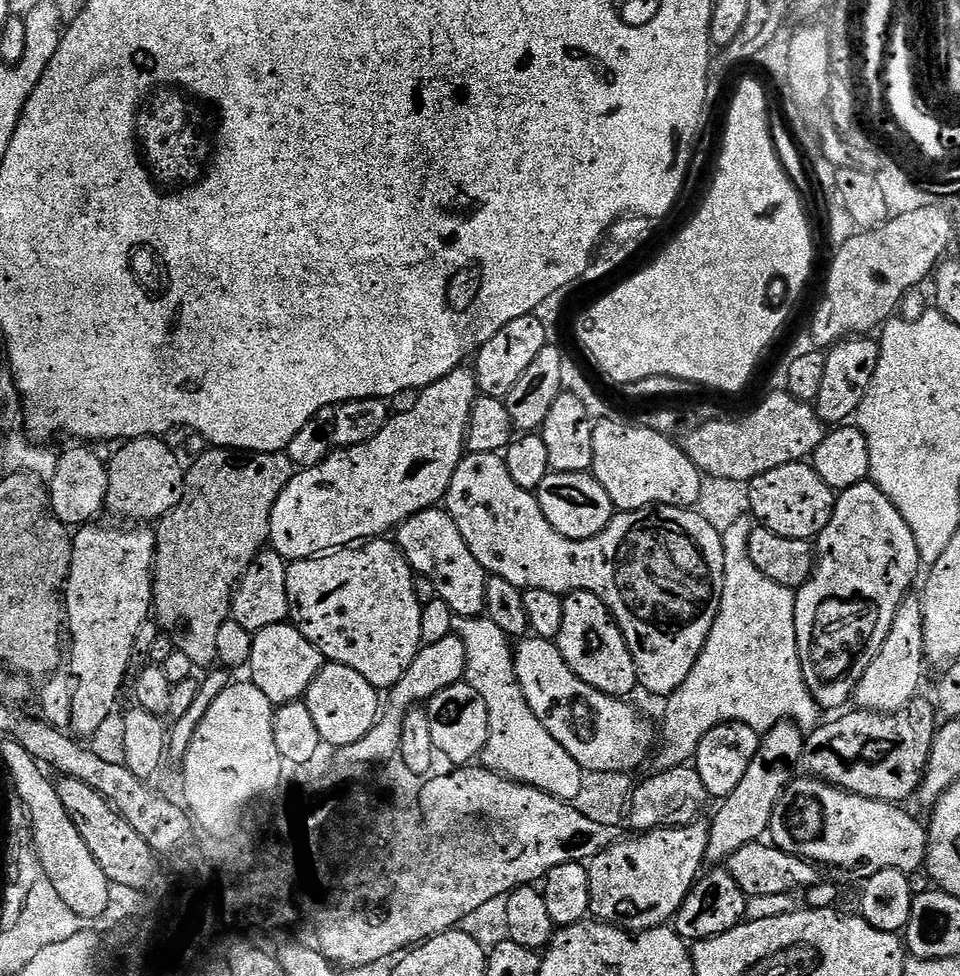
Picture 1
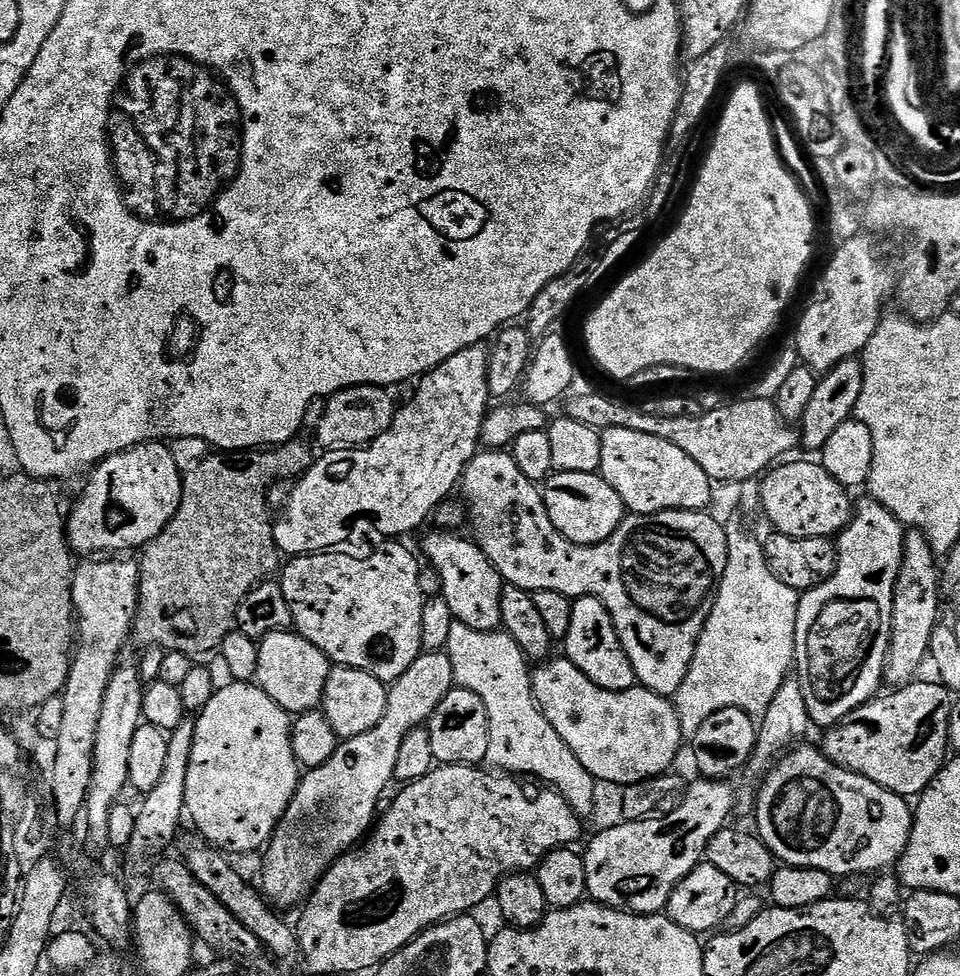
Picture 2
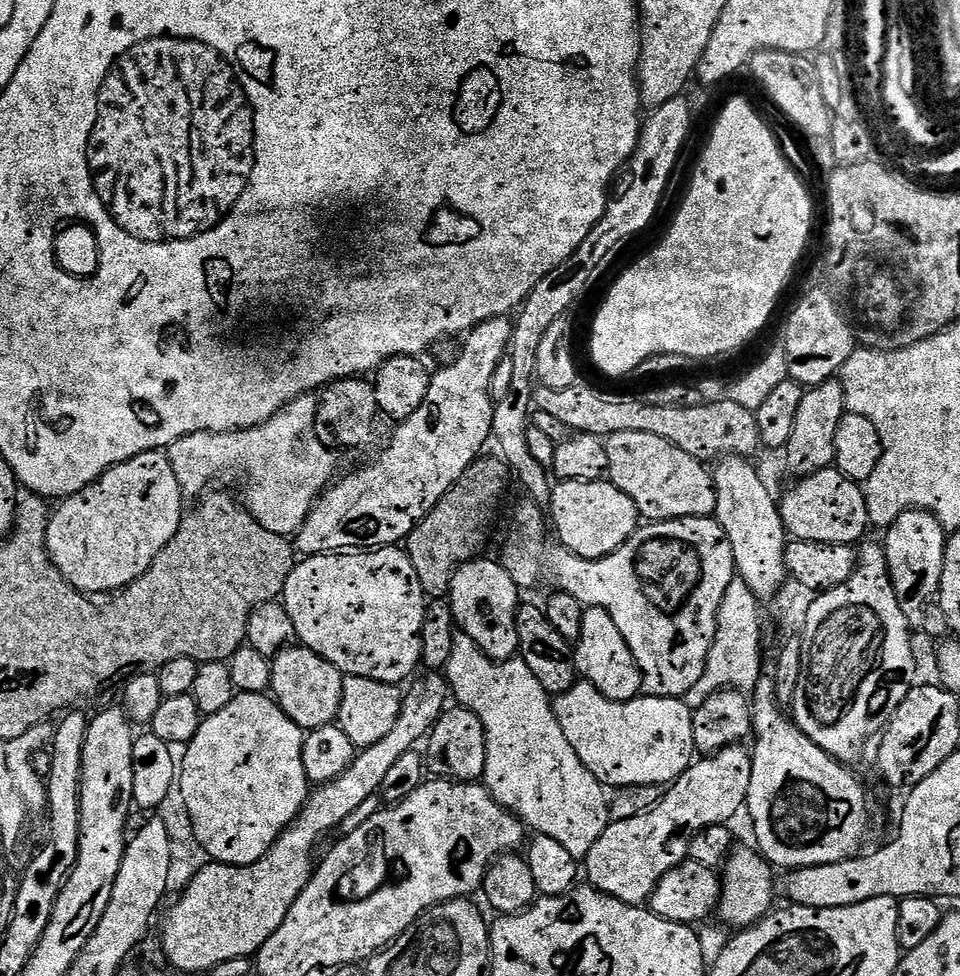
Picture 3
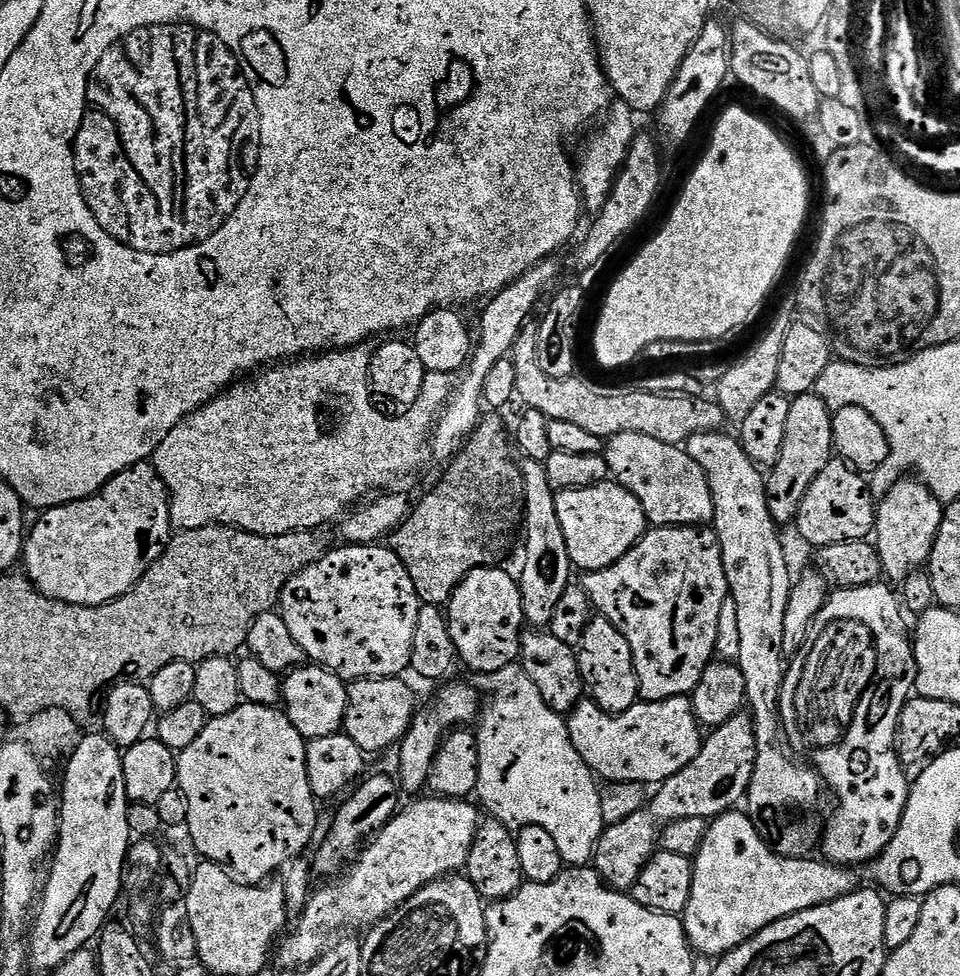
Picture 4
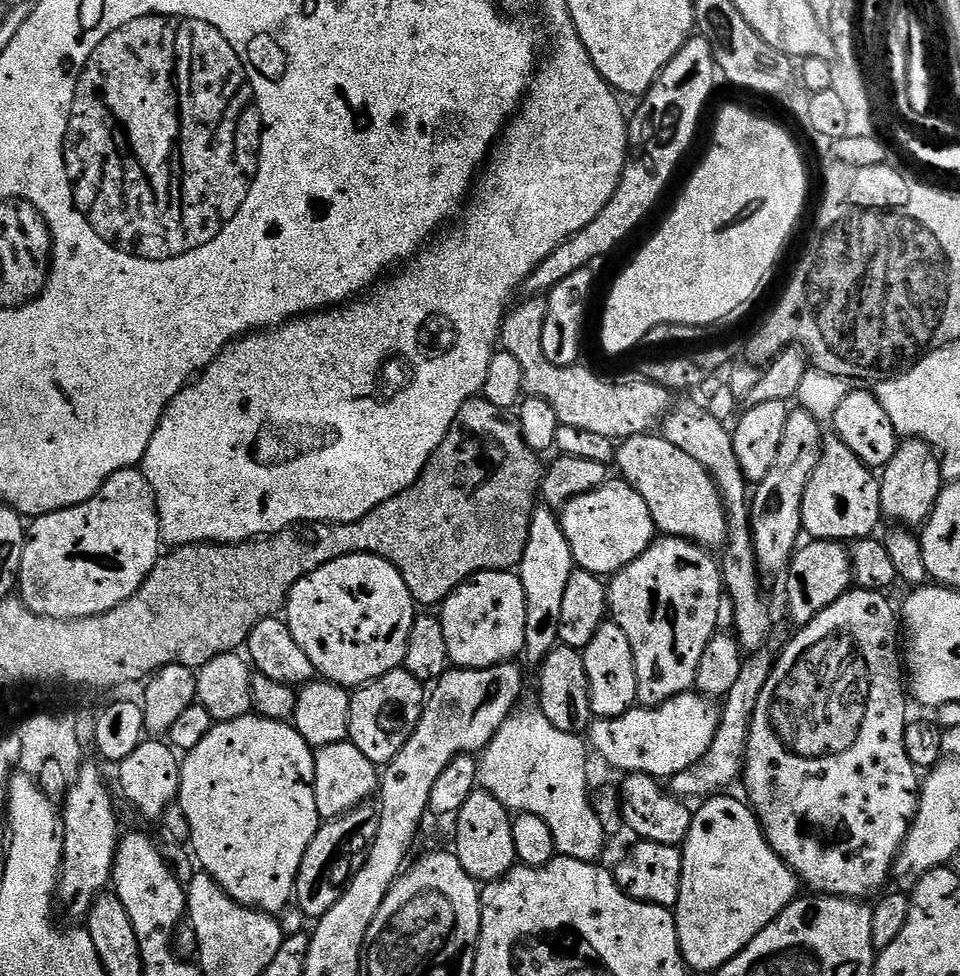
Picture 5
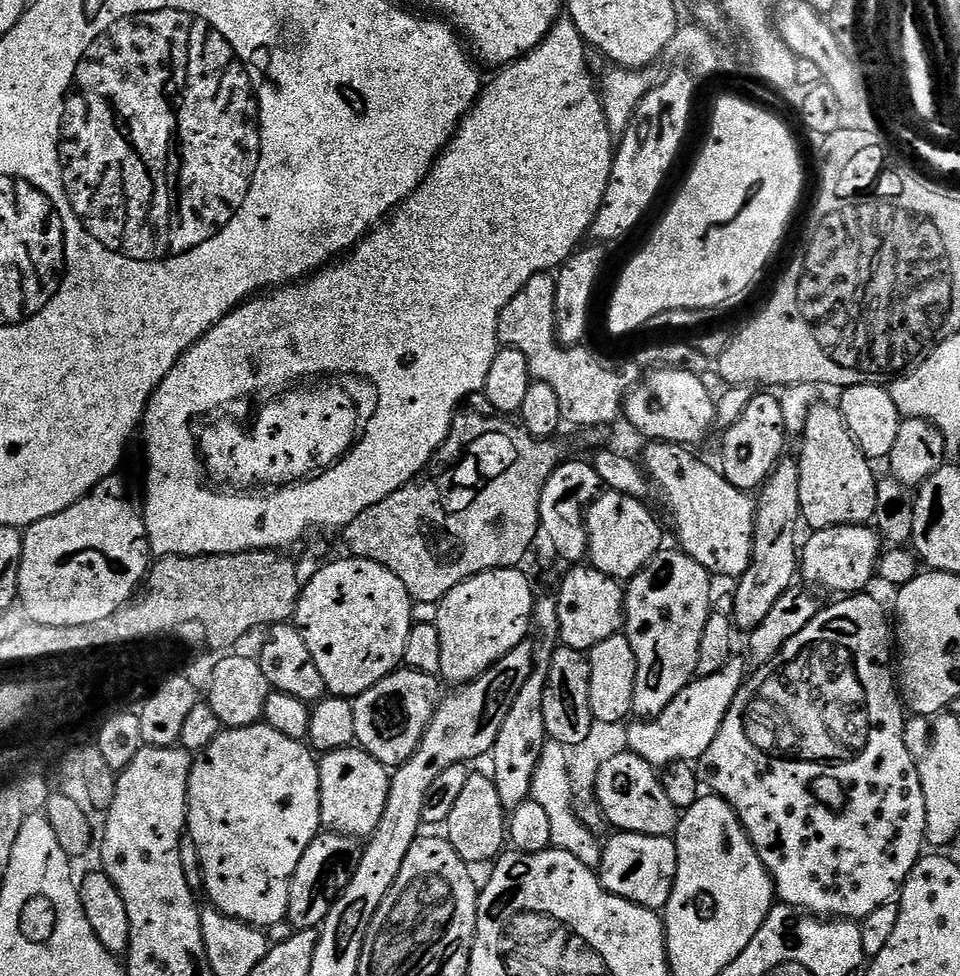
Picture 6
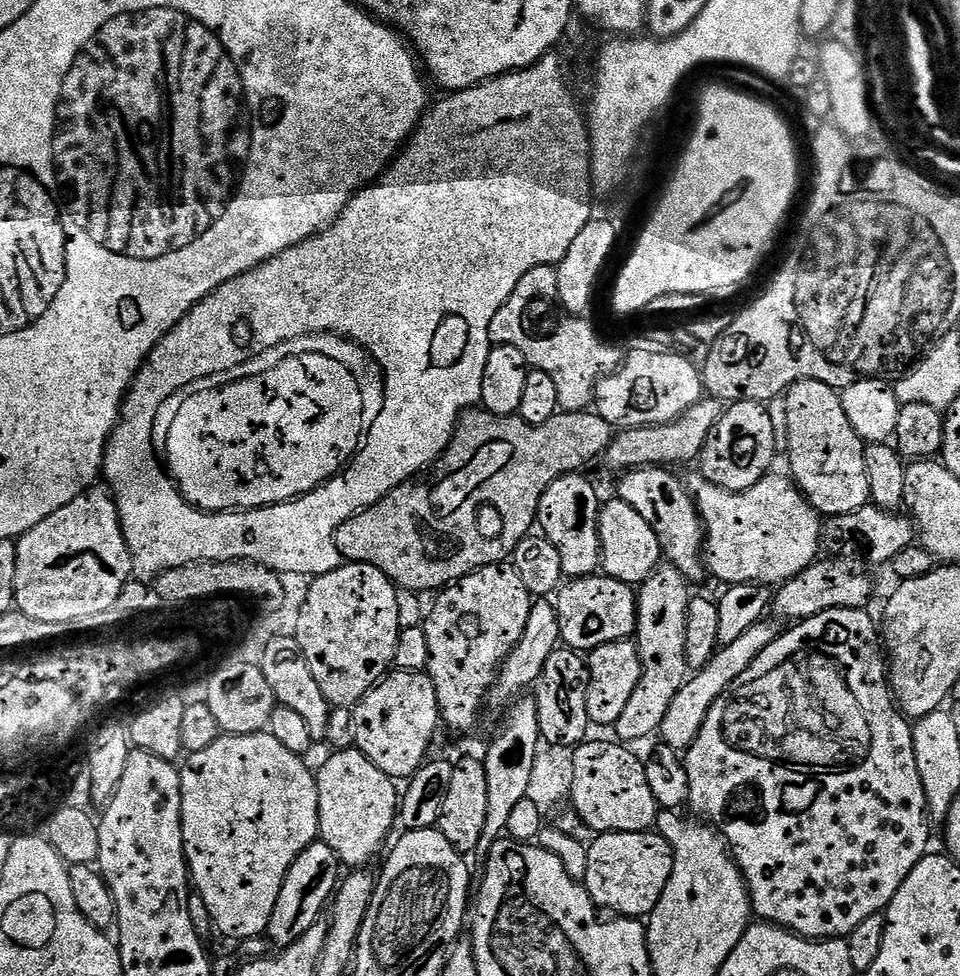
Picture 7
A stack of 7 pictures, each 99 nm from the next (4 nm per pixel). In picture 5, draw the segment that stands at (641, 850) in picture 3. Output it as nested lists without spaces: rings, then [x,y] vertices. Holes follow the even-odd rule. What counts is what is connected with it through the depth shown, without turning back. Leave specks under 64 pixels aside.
[[[761,650],[749,655],[742,666],[742,674],[738,674],[738,682],[734,682],[734,690],[730,690],[722,700],[720,713],[720,725],[714,734],[714,742],[710,750],[694,766],[677,776],[671,777],[670,791],[677,798],[689,798],[688,796],[700,796],[699,798],[711,798],[723,793],[732,783],[739,781],[744,766],[744,752],[748,749],[748,735],[752,725],[752,715],[758,706],[758,698],[762,694],[762,686],[772,673],[774,663],[773,653]]]

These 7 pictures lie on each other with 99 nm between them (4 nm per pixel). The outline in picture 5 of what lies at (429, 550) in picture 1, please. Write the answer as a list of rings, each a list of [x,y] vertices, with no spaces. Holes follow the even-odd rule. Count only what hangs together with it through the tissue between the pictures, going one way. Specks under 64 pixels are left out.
[[[515,571],[479,572],[459,584],[439,609],[449,661],[458,668],[512,662],[526,642],[526,594]]]

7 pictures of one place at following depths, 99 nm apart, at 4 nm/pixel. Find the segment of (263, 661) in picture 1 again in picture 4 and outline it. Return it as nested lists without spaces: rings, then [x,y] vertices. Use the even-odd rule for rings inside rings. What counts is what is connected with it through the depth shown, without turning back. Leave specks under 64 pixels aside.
[[[308,662],[283,677],[282,711],[305,741],[337,735],[343,729],[347,705],[348,684],[328,668]]]

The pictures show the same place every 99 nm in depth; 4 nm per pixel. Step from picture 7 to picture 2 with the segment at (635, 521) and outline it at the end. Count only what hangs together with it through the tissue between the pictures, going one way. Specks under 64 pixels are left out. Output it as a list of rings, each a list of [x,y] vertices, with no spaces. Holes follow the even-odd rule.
[[[556,472],[543,481],[542,491],[550,522],[554,522],[558,531],[575,544],[597,544],[610,538],[626,515],[622,498],[618,498],[614,486],[607,484],[603,476],[594,472]]]

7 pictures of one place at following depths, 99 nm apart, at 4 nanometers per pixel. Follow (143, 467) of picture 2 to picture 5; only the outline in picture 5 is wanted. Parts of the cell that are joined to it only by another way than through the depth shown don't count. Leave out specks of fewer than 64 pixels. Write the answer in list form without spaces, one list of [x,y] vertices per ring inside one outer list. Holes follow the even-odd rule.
[[[139,467],[118,470],[86,502],[37,516],[27,525],[18,596],[35,616],[81,620],[114,610],[142,586],[162,555],[156,495]]]

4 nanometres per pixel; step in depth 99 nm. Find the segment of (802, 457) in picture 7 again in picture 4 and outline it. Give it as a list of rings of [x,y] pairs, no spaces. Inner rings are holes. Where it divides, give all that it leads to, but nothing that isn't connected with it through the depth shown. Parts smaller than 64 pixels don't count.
[[[833,458],[814,478],[806,498],[802,498],[800,512],[794,521],[794,528],[813,549],[834,546],[834,542],[863,540],[873,535],[876,526],[877,501],[872,495],[869,481],[856,469],[839,458]]]

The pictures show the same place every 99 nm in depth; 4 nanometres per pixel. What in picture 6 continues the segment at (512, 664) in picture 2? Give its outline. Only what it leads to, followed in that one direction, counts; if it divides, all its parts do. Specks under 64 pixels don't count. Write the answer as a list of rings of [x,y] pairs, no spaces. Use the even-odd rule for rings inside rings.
[[[545,743],[544,755],[536,766],[536,773],[532,778],[531,799],[546,810],[550,817],[550,838],[553,848],[566,850],[566,854],[574,854],[578,862],[582,862],[587,868],[593,870],[599,869],[600,853],[602,844],[597,833],[591,832],[579,818],[576,817],[576,811],[572,809],[572,787],[570,786],[570,774],[568,773],[568,756],[566,749],[562,744]]]

